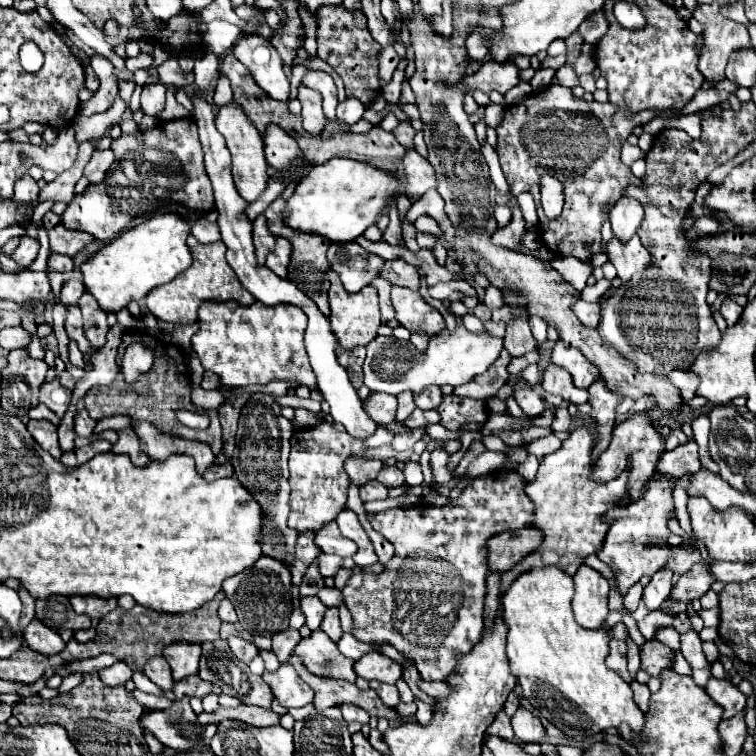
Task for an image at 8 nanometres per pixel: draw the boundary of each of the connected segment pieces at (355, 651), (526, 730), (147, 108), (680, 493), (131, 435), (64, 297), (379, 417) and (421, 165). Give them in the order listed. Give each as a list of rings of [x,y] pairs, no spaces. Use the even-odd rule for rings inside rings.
[[[345,633],[345,635],[341,637],[341,641],[337,643],[337,647],[339,647],[339,651],[341,651],[345,657],[357,661],[357,659],[361,659],[363,653],[373,651],[377,645],[375,645],[375,643],[371,643],[371,645],[369,645],[369,643],[361,643],[361,641],[357,641],[351,633]]]
[[[519,707],[515,717],[511,717],[511,725],[515,731],[515,737],[521,741],[539,741],[545,735],[545,729],[541,721],[531,715],[525,707]]]
[[[153,81],[143,85],[141,91],[141,109],[145,115],[157,117],[165,107],[165,85],[161,81]]]
[[[689,475],[675,481],[673,499],[676,509],[676,518],[678,519],[680,527],[690,535],[693,535],[690,524],[689,514],[687,512],[687,501],[689,496],[687,495],[686,488],[689,485]]]
[[[127,427],[127,429],[117,431],[117,435],[119,435],[119,439],[117,439],[117,443],[113,445],[111,451],[113,453],[125,453],[125,455],[129,455],[133,465],[143,467],[143,463],[147,463],[149,457],[141,451],[141,445],[139,445],[139,439],[137,439],[135,431],[131,427]]]
[[[69,279],[69,281],[63,283],[63,289],[61,289],[59,299],[61,299],[63,305],[77,305],[77,301],[79,301],[81,295],[83,295],[81,281],[79,279]]]
[[[371,393],[365,399],[365,411],[375,423],[391,423],[397,413],[397,399],[385,393]]]
[[[407,151],[403,157],[403,165],[405,165],[405,177],[407,177],[407,185],[405,185],[407,197],[413,197],[413,193],[421,197],[429,187],[437,187],[433,167],[417,151]]]

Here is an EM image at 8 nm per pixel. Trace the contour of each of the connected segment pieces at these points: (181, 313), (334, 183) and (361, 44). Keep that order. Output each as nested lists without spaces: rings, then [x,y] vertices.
[[[193,235],[187,237],[187,247],[191,249],[193,255],[193,263],[187,271],[183,271],[183,275],[177,275],[171,283],[163,285],[163,287],[155,287],[155,291],[151,291],[151,295],[145,297],[147,309],[163,323],[195,323],[197,321],[197,311],[199,305],[203,301],[237,301],[241,305],[251,305],[255,303],[255,297],[243,289],[243,285],[239,283],[239,279],[235,279],[235,273],[231,271],[227,259],[225,259],[225,243],[223,241],[215,241],[209,245],[197,243],[197,239]]]
[[[335,157],[327,163],[313,165],[297,183],[293,195],[287,199],[283,223],[301,233],[315,233],[335,243],[347,243],[363,235],[363,231],[379,219],[383,207],[395,199],[397,191],[399,181],[391,173],[359,161]]]
[[[327,7],[327,11],[319,11],[317,17],[317,43],[319,51],[317,57],[329,63],[335,73],[343,79],[347,97],[357,97],[365,107],[371,105],[371,101],[381,93],[379,85],[379,43],[371,37],[367,29],[367,17],[363,11],[347,11],[345,7]]]

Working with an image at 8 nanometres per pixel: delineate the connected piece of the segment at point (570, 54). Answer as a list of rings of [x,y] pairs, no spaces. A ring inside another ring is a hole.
[[[575,31],[571,37],[565,39],[565,45],[567,45],[567,61],[573,63],[579,55],[581,55],[581,45],[583,45],[583,37],[579,31]]]

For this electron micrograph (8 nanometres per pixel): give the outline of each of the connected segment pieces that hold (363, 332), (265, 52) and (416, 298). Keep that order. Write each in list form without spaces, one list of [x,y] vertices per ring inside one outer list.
[[[335,281],[331,283],[329,289],[329,303],[331,303],[331,329],[341,347],[345,349],[353,349],[357,345],[365,347],[377,337],[377,329],[381,325],[381,313],[379,313],[379,299],[375,287],[365,287],[359,293],[349,293],[343,289],[339,281]]]
[[[247,35],[237,41],[233,47],[233,55],[237,61],[241,61],[255,83],[275,101],[287,101],[289,99],[289,79],[283,73],[283,63],[271,47],[269,39],[263,39],[259,35]]]
[[[393,287],[391,299],[397,311],[399,325],[403,325],[409,333],[425,333],[433,337],[445,329],[443,315],[437,309],[433,309],[429,303],[425,303],[417,291]]]

